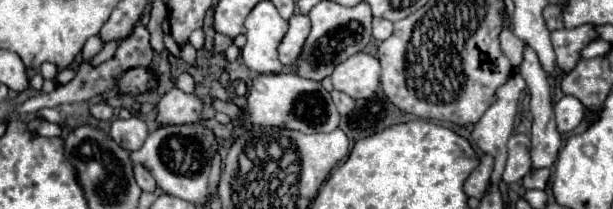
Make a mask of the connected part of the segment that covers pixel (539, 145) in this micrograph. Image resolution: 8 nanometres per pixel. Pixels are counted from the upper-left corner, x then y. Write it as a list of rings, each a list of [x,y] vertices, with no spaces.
[[[526,48],[524,50],[524,62],[520,66],[520,74],[526,80],[526,86],[530,90],[530,114],[534,118],[532,122],[532,168],[550,168],[556,162],[558,150],[562,146],[562,138],[560,132],[556,130],[556,120],[554,120],[554,108],[552,108],[552,98],[550,98],[550,86],[546,80],[546,72],[542,70],[538,56],[534,54],[534,50]]]

